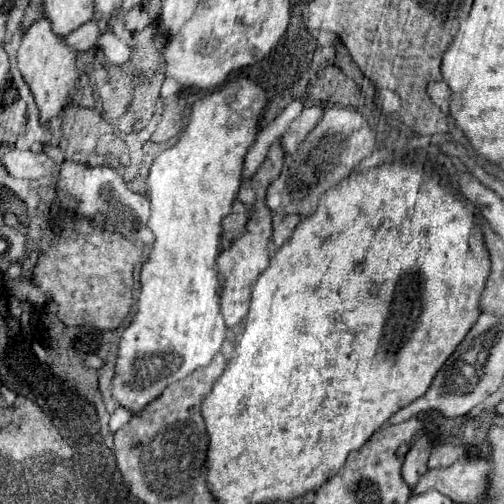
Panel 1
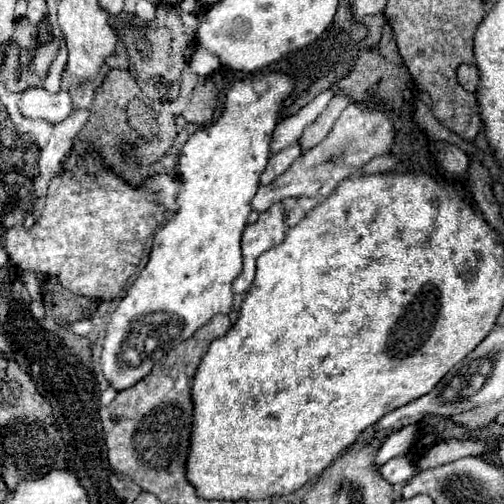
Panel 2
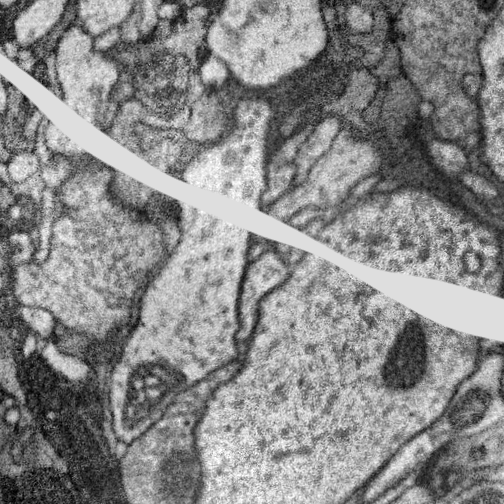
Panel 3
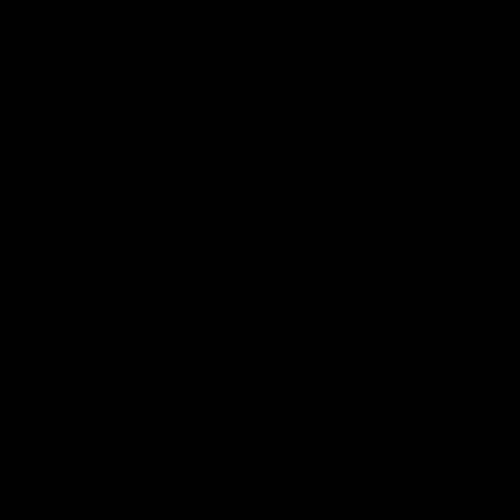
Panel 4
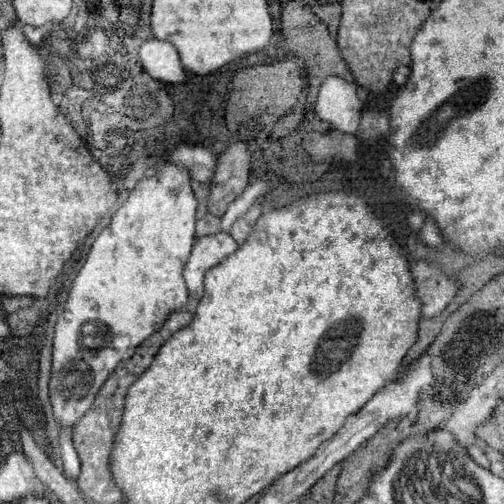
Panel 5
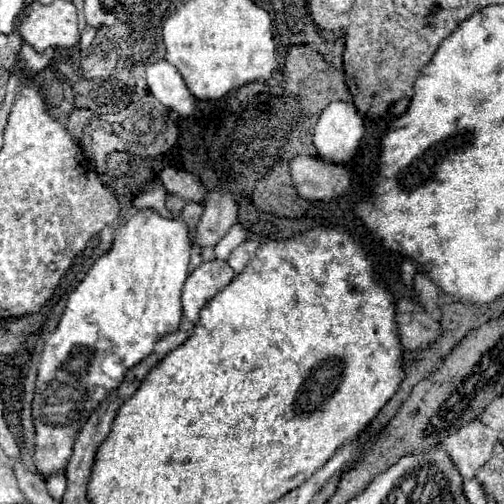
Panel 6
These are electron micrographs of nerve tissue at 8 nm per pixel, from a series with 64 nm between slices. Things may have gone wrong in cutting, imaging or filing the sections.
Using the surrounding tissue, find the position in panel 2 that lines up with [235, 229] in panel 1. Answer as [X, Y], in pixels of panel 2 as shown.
[255, 210]

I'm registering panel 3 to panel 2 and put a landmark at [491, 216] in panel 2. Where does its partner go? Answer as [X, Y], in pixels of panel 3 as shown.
[492, 211]

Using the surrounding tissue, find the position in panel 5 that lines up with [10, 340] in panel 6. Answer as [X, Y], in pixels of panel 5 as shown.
[17, 321]

